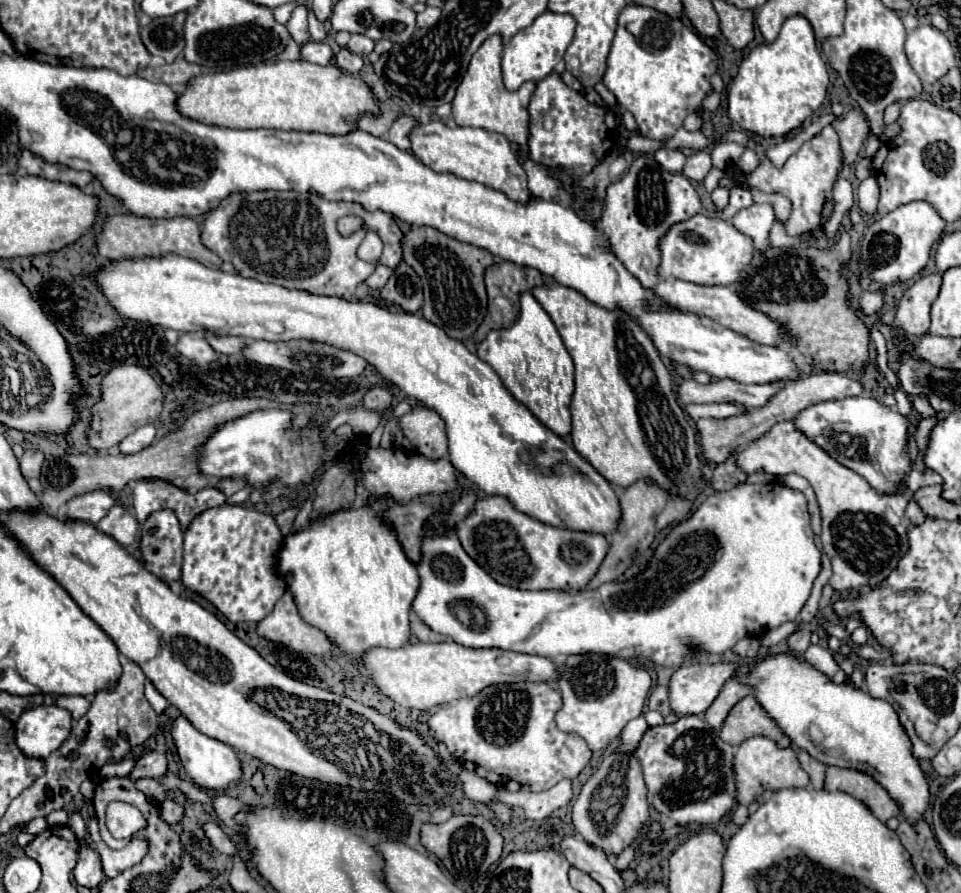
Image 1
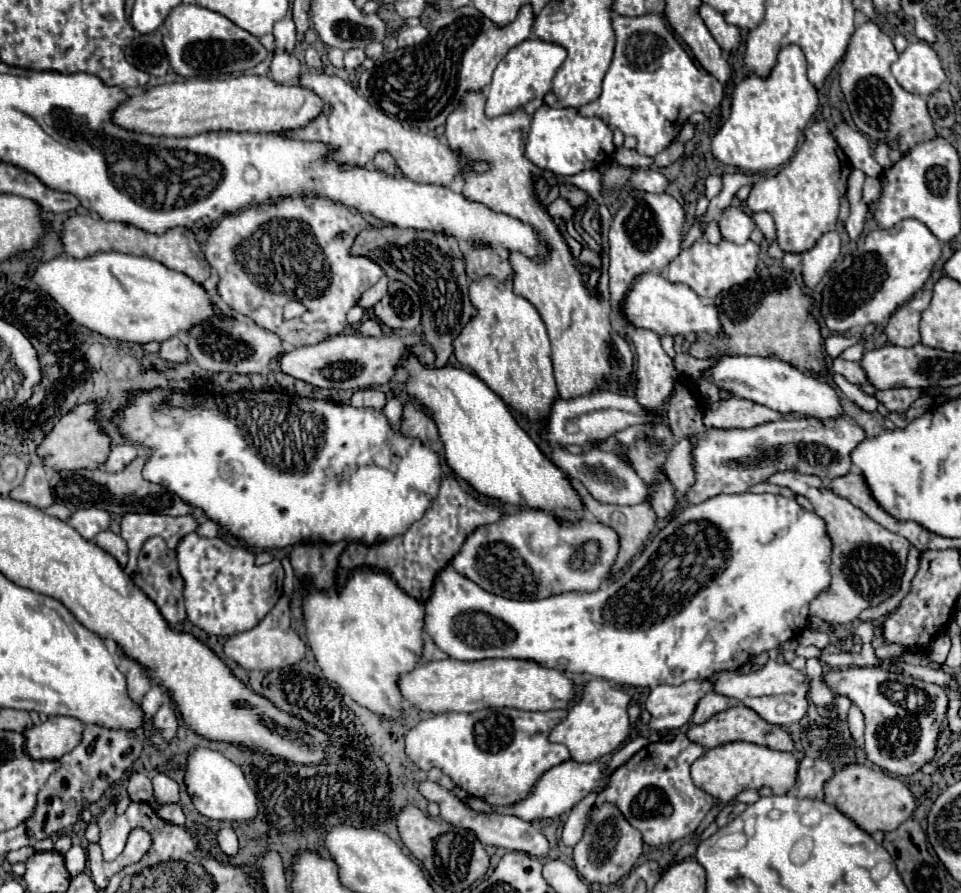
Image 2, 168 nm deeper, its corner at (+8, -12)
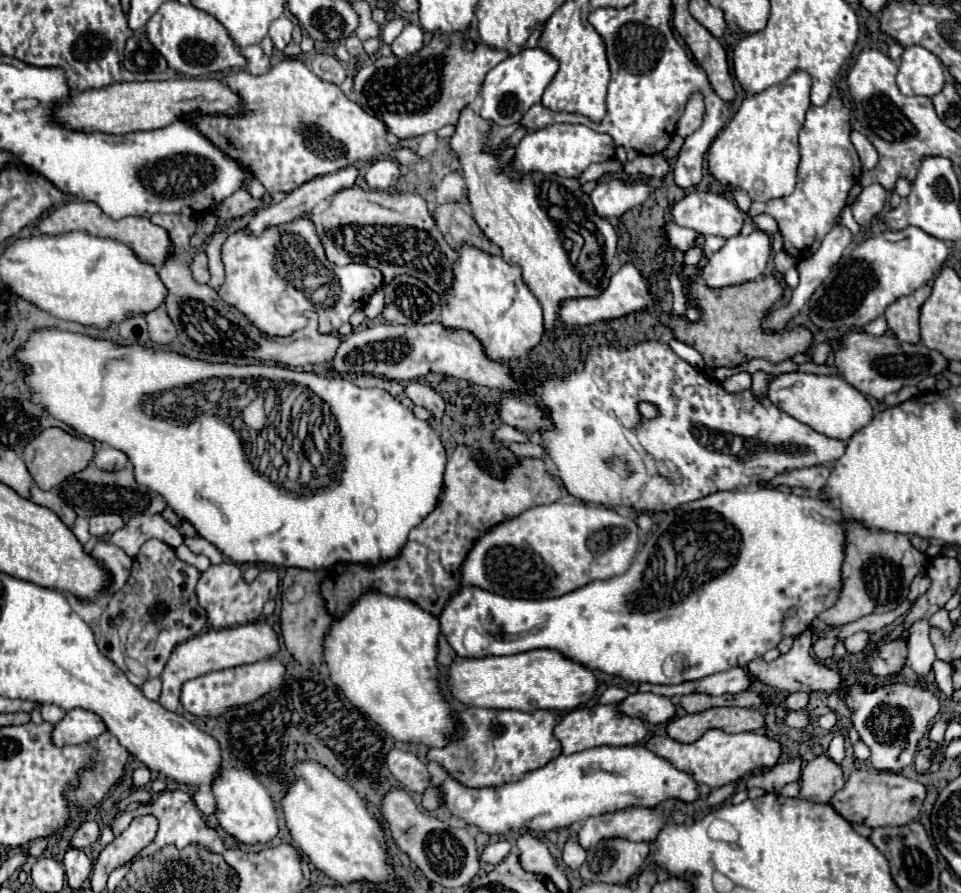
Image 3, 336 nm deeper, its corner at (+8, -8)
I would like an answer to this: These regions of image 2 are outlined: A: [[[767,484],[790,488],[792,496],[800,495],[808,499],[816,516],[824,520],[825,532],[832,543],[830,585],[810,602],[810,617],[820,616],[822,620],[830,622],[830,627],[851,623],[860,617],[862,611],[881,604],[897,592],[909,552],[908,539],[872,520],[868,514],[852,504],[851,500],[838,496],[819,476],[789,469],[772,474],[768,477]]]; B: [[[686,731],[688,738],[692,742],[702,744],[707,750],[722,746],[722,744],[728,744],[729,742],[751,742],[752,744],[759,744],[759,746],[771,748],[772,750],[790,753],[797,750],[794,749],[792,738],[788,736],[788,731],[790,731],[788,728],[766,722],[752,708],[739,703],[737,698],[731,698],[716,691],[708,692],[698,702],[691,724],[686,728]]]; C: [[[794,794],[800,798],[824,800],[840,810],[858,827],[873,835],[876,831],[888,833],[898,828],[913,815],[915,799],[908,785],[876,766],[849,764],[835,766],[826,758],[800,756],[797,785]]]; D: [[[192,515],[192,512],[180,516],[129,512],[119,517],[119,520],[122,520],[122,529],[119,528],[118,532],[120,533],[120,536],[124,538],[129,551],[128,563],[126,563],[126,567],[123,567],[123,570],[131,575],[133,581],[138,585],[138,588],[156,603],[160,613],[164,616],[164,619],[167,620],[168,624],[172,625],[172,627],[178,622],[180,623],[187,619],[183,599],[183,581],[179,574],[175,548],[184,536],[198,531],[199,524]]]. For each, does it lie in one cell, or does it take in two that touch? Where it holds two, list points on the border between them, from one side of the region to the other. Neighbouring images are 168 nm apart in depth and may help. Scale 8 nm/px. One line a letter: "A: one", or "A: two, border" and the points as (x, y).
A: one
B: two, border (739, 704), (718, 711), (704, 723), (691, 724)
C: two, border (836, 766), (831, 776), (823, 784), (823, 798)
D: two, border (174, 550), (159, 535), (150, 537), (139, 549), (136, 569), (132, 576)

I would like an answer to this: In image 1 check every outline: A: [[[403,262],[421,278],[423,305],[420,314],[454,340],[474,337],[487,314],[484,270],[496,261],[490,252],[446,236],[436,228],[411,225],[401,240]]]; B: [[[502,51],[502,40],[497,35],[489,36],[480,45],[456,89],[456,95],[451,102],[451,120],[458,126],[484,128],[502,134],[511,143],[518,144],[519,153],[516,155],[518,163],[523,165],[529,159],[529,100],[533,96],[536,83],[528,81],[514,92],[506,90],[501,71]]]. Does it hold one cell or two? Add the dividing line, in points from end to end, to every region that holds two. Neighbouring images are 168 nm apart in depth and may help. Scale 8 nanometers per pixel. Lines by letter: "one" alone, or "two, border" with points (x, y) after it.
A: one
B: one

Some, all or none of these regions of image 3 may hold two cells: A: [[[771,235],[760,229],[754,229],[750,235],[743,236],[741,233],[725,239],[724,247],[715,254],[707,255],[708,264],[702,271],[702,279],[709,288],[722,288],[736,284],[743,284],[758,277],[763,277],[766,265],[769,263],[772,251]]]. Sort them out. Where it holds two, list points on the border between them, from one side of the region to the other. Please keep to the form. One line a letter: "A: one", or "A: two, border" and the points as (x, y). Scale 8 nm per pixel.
A: one

